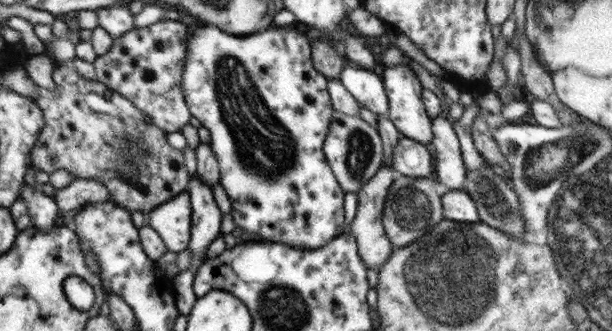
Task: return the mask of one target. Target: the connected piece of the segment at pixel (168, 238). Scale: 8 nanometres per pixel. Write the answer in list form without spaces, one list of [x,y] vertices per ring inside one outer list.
[[[186,191],[160,204],[149,213],[149,224],[171,252],[188,248],[192,227],[190,194]]]

